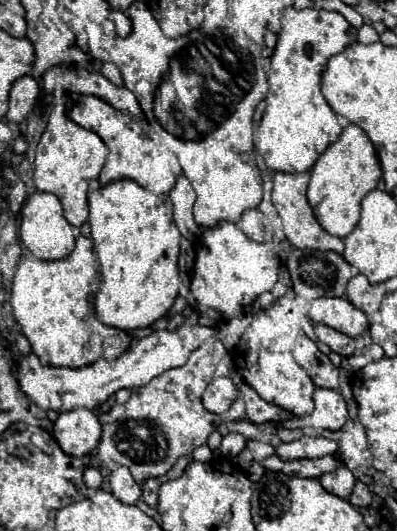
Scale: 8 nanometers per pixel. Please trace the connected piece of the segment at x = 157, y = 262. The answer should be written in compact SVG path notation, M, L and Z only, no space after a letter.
M116 180L112 184L94 188L90 192L90 226L94 250L104 278L102 288L94 298L96 318L108 326L134 330L150 326L158 318L166 316L180 292L178 256L182 240L180 230L172 220L172 202L168 200L168 196L156 196L134 180Z

